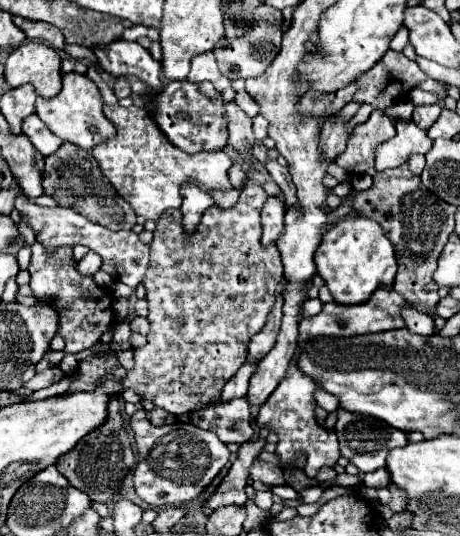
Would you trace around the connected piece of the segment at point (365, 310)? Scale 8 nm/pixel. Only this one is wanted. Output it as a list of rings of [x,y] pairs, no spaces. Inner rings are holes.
[[[378,289],[372,295],[372,299],[362,305],[338,305],[332,301],[322,307],[320,315],[300,321],[300,339],[308,341],[316,337],[356,337],[356,335],[402,329],[404,321],[398,311],[404,307],[410,307],[410,305],[394,289]]]

